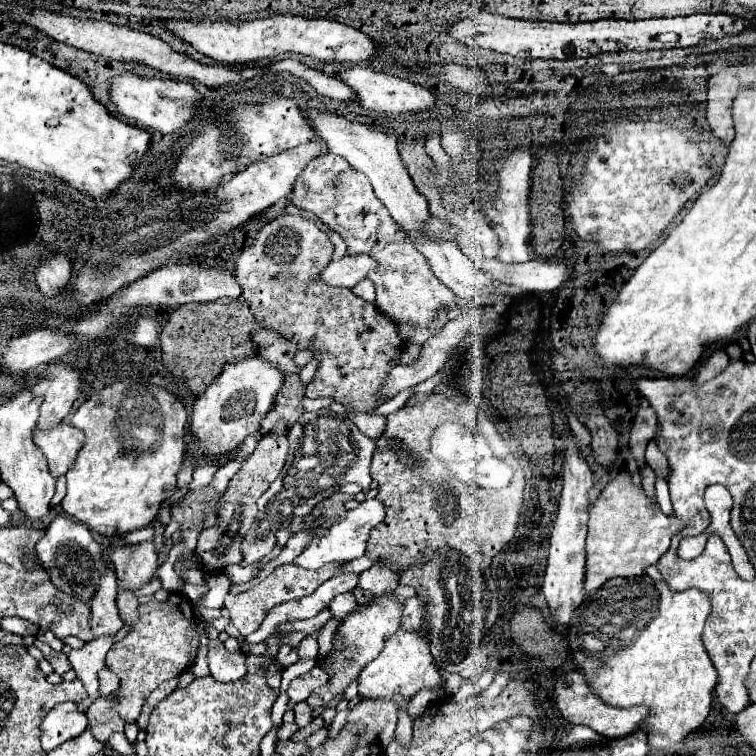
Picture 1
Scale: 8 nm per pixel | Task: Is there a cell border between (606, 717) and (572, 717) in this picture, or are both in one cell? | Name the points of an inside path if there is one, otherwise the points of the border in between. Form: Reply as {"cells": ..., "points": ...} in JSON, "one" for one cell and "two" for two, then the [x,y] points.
{"cells":"one","points":[[582,716]]}

